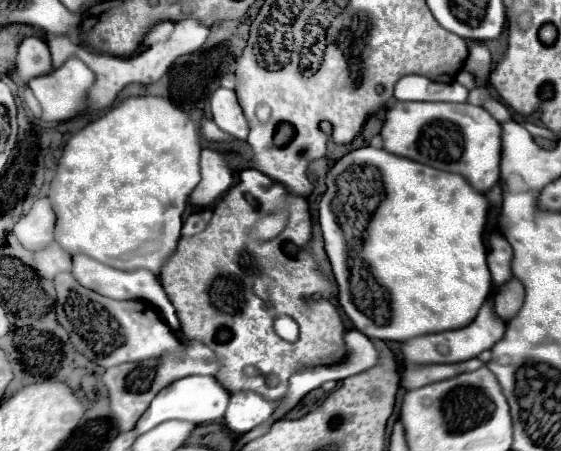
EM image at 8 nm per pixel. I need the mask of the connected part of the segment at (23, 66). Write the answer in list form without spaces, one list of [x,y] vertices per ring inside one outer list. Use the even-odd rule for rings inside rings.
[[[24,38],[18,48],[18,56],[16,56],[18,76],[24,82],[28,82],[36,76],[48,74],[50,70],[52,70],[52,64],[50,64],[48,44],[40,38]]]

